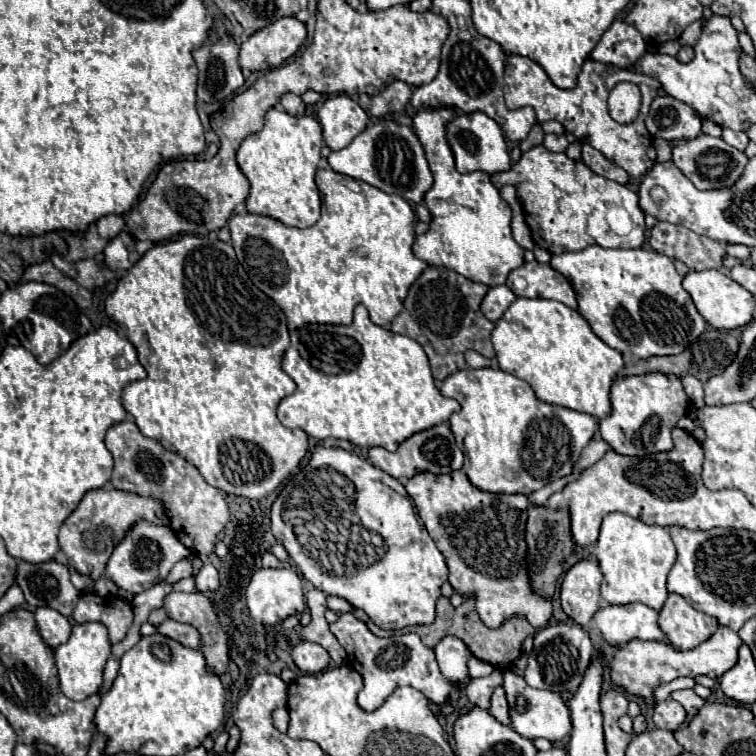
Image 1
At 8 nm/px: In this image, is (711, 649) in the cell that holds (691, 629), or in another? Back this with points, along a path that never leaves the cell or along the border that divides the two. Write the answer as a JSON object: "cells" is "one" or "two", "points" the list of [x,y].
{"cells":"two","points":[[665,641],[677,651],[688,651],[695,649],[703,641],[707,641],[720,626]]}

